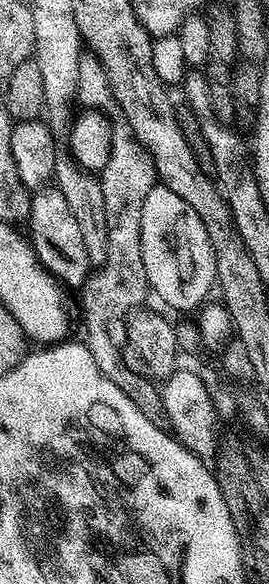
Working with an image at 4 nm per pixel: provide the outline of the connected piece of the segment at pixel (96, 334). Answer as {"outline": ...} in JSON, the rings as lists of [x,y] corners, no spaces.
{"outline":[[[115,249],[109,250],[111,250],[111,269],[127,269],[127,273],[119,273],[119,277],[111,277],[107,285],[99,285],[96,272],[90,274],[89,284],[85,289],[87,294],[83,297],[83,325],[87,328],[85,344],[89,355],[93,355],[93,363],[97,363],[99,370],[117,387],[121,387],[125,395],[129,395],[133,407],[137,407],[137,411],[141,411],[145,419],[163,427],[167,425],[167,412],[163,406],[160,386],[150,376],[129,371],[129,367],[123,365],[123,349],[129,344],[128,318],[133,311],[144,304],[142,301],[149,297],[149,282],[145,275],[145,267],[139,269],[139,265],[131,261],[135,253],[119,253],[119,257],[115,257]]]}

